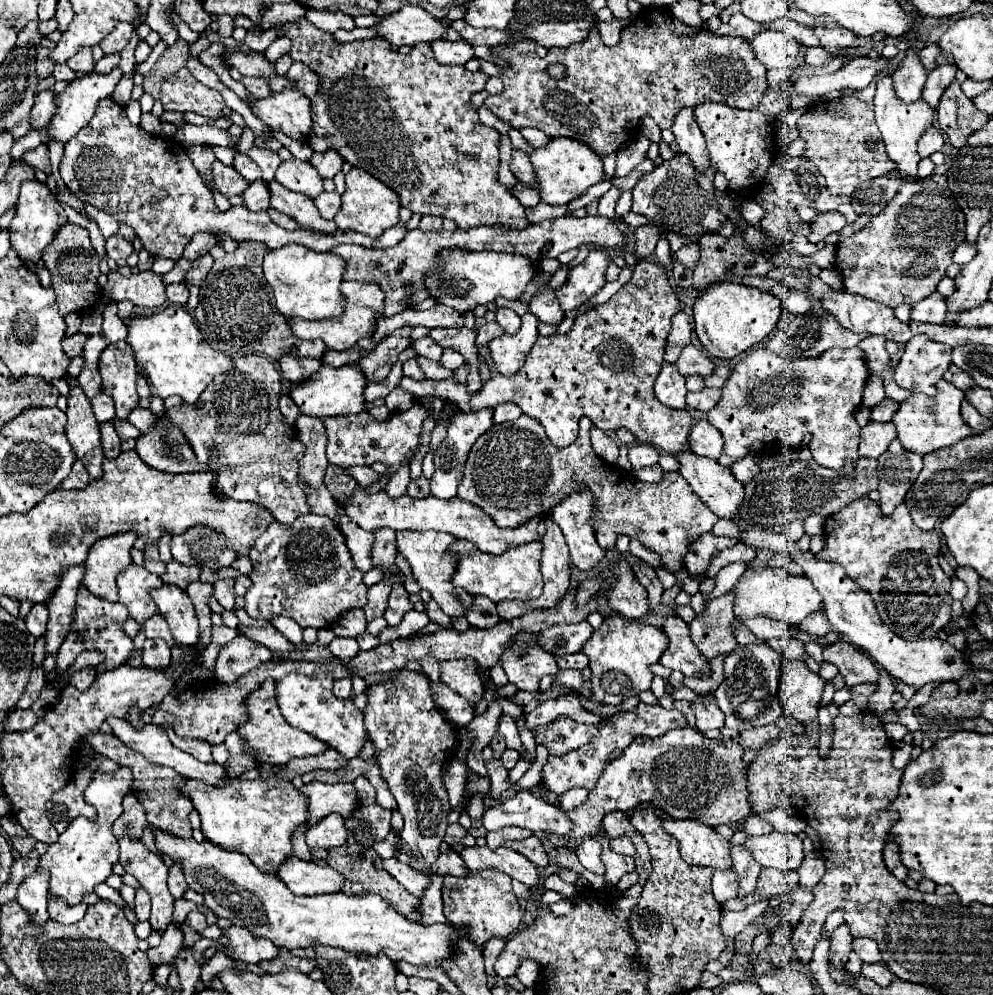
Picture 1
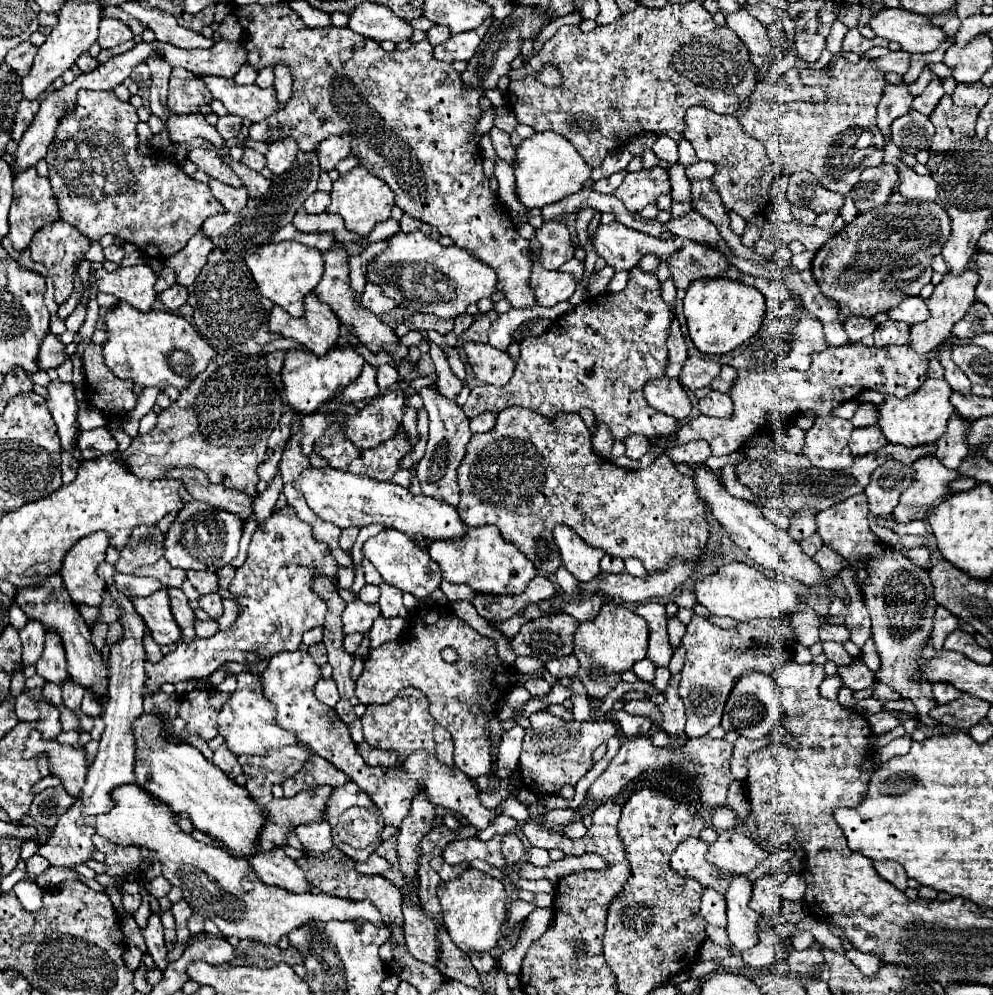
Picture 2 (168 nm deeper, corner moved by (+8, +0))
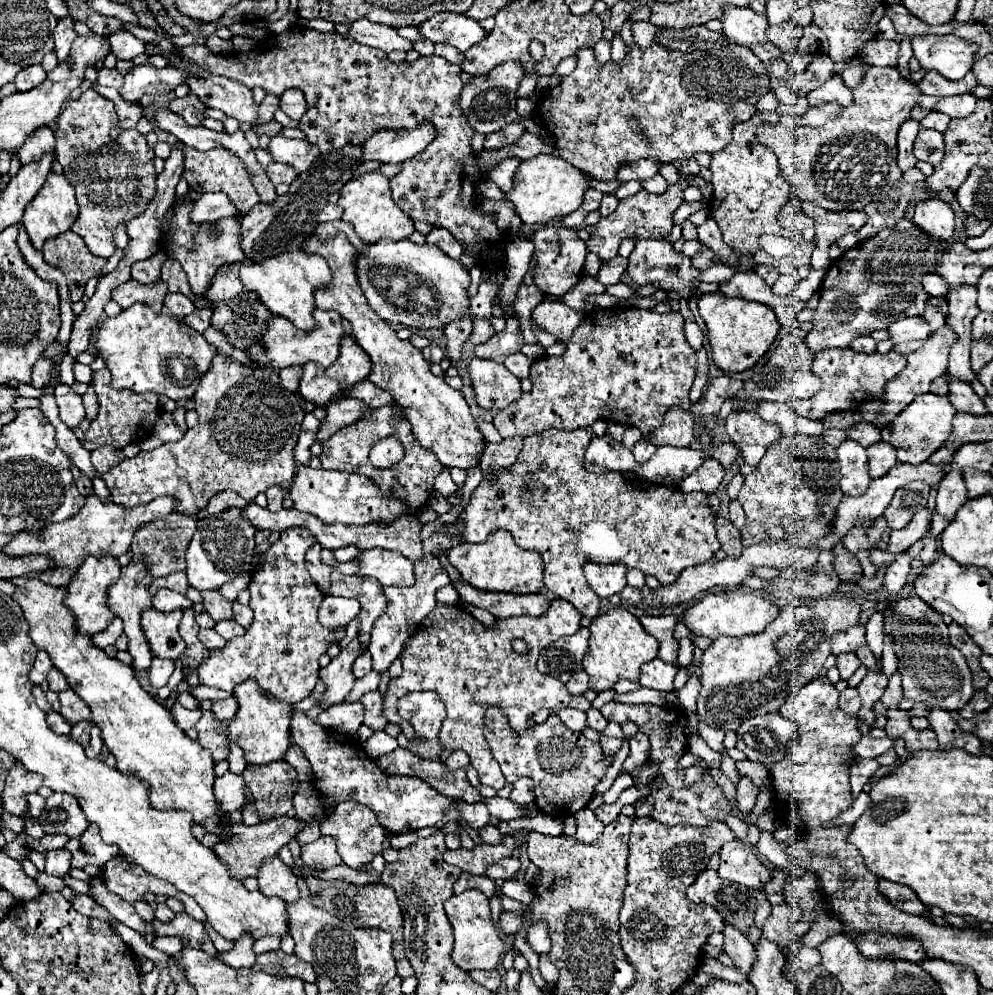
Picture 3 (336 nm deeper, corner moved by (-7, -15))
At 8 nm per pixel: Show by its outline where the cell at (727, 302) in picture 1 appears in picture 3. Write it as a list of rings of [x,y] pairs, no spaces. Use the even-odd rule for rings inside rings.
[[[718,291],[706,293],[698,299],[698,309],[708,327],[708,341],[714,353],[714,363],[724,373],[742,373],[750,369],[770,349],[778,335],[778,319],[774,311],[756,301],[724,297]]]

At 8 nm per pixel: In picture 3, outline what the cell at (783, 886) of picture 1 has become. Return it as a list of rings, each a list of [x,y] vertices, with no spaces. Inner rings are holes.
[[[780,903],[780,905],[774,905],[772,907],[772,913],[770,917],[766,919],[766,925],[762,929],[764,937],[772,943],[776,943],[778,947],[786,947],[788,941],[790,941],[790,927],[800,919],[800,911],[798,907],[790,905],[790,903]]]

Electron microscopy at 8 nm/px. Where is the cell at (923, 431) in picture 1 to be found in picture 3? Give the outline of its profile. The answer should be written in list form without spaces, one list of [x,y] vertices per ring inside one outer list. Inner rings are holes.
[[[926,393],[916,397],[896,419],[882,429],[882,441],[894,445],[898,449],[898,461],[900,463],[910,463],[910,465],[920,465],[924,463],[950,435],[952,419],[956,415],[956,409],[950,405],[946,395],[934,395]]]

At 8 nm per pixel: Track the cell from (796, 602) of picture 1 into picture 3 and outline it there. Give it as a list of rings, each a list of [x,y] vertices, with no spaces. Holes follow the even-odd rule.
[[[720,591],[720,593],[710,593],[704,595],[698,603],[694,603],[686,613],[684,613],[684,625],[694,633],[702,635],[708,639],[716,639],[720,635],[730,635],[730,637],[742,637],[742,635],[752,635],[752,633],[762,633],[768,623],[772,623],[778,617],[778,605],[770,603],[758,593],[750,591]]]

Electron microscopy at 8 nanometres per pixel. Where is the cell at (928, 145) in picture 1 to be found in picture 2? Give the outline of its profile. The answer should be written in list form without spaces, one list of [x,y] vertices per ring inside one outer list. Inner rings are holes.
[[[917,110],[907,112],[905,116],[897,118],[891,124],[893,142],[907,154],[917,154],[919,150],[929,148],[931,138],[935,134],[935,128],[931,120],[925,114],[919,114]]]

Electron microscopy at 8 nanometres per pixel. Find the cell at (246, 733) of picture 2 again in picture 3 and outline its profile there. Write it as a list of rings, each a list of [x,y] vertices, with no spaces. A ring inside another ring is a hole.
[[[246,679],[232,693],[234,693],[234,699],[238,701],[238,711],[228,723],[228,737],[244,749],[246,763],[266,765],[272,761],[280,761],[290,747],[288,729],[290,729],[290,719],[292,719],[292,705],[280,703],[278,699],[264,695],[256,679]]]

